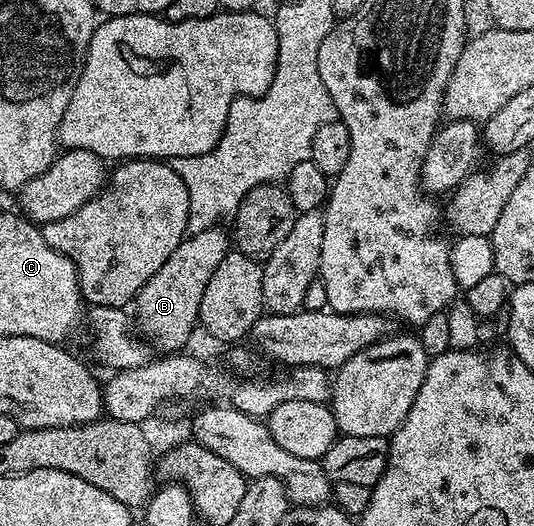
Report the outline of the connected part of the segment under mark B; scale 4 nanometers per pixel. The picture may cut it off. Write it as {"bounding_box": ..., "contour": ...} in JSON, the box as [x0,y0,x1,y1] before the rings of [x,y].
{"bounding_box":[135,227,230,355],"contour":[[[213,227],[185,236],[184,242],[170,251],[170,259],[158,267],[155,275],[136,295],[135,324],[145,338],[153,337],[158,344],[164,345],[165,354],[172,355],[183,350],[180,348],[191,339],[192,328],[197,328],[202,295],[206,295],[206,283],[210,283],[210,275],[218,271],[218,263],[222,263],[224,254],[230,249],[229,234],[227,237],[222,230],[223,228]]]}

